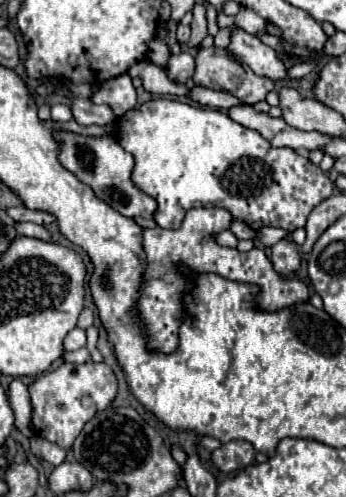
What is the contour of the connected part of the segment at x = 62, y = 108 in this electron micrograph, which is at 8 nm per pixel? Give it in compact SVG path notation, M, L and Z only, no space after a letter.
M63 103L53 105L53 107L51 107L51 119L53 119L53 121L59 121L59 123L67 123L67 121L71 121L73 115L71 115L69 105L63 105Z

